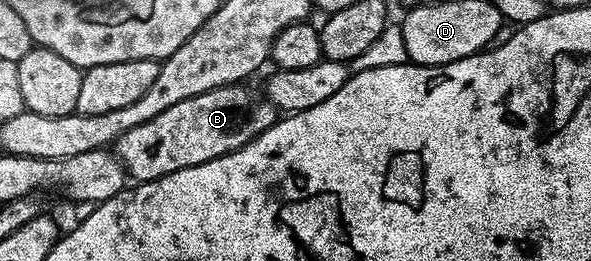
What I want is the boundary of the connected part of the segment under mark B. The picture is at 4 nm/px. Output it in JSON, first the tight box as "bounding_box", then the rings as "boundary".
{"bounding_box":[115,86,278,181],"boundary":[[[245,86],[216,88],[195,98],[183,98],[183,102],[175,102],[171,110],[155,114],[151,122],[127,130],[127,134],[117,140],[115,155],[126,173],[132,179],[134,176],[134,181],[158,180],[167,174],[175,174],[175,170],[187,170],[242,148],[278,119],[278,109],[268,99],[256,100]]]}

